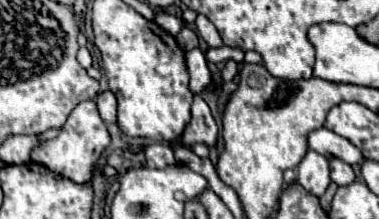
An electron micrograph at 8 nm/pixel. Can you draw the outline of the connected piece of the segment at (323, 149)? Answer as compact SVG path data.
M319 128L309 134L309 148L315 152L321 152L327 158L339 158L351 166L363 164L361 150L351 144L347 138L331 132L329 128Z

